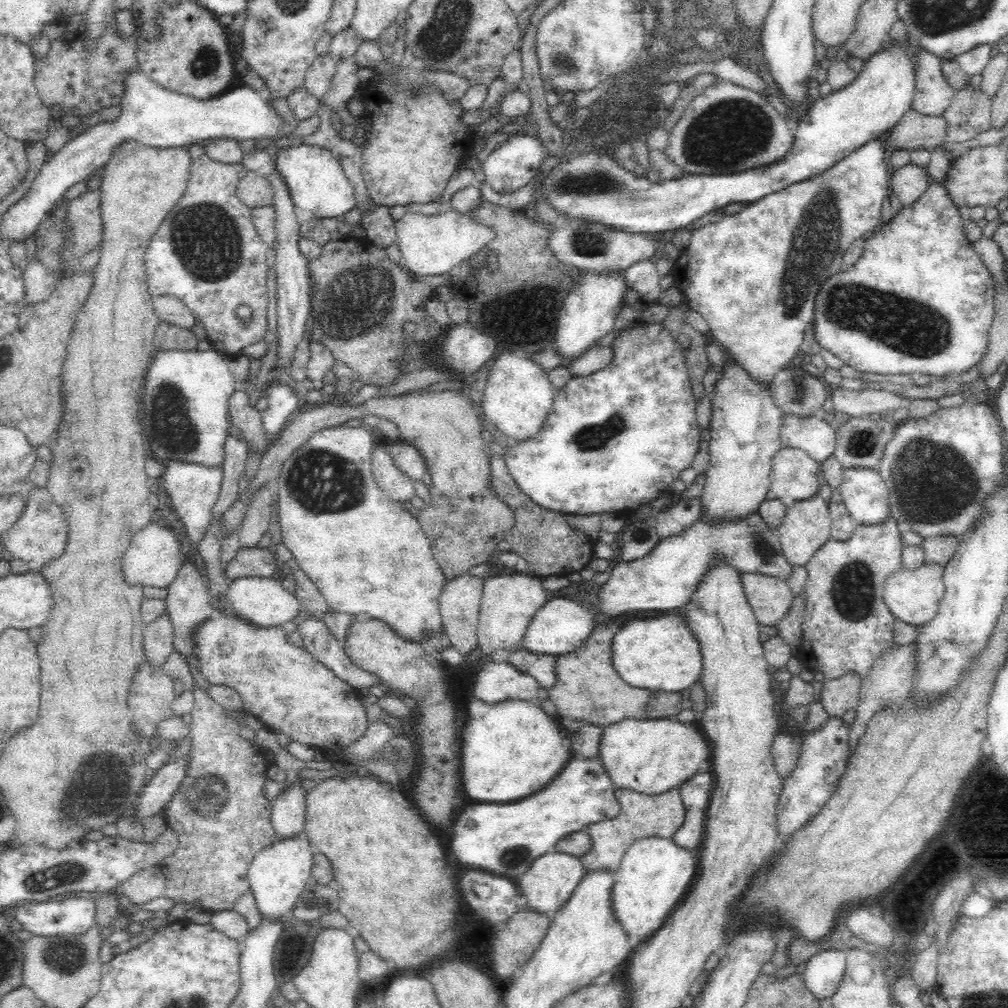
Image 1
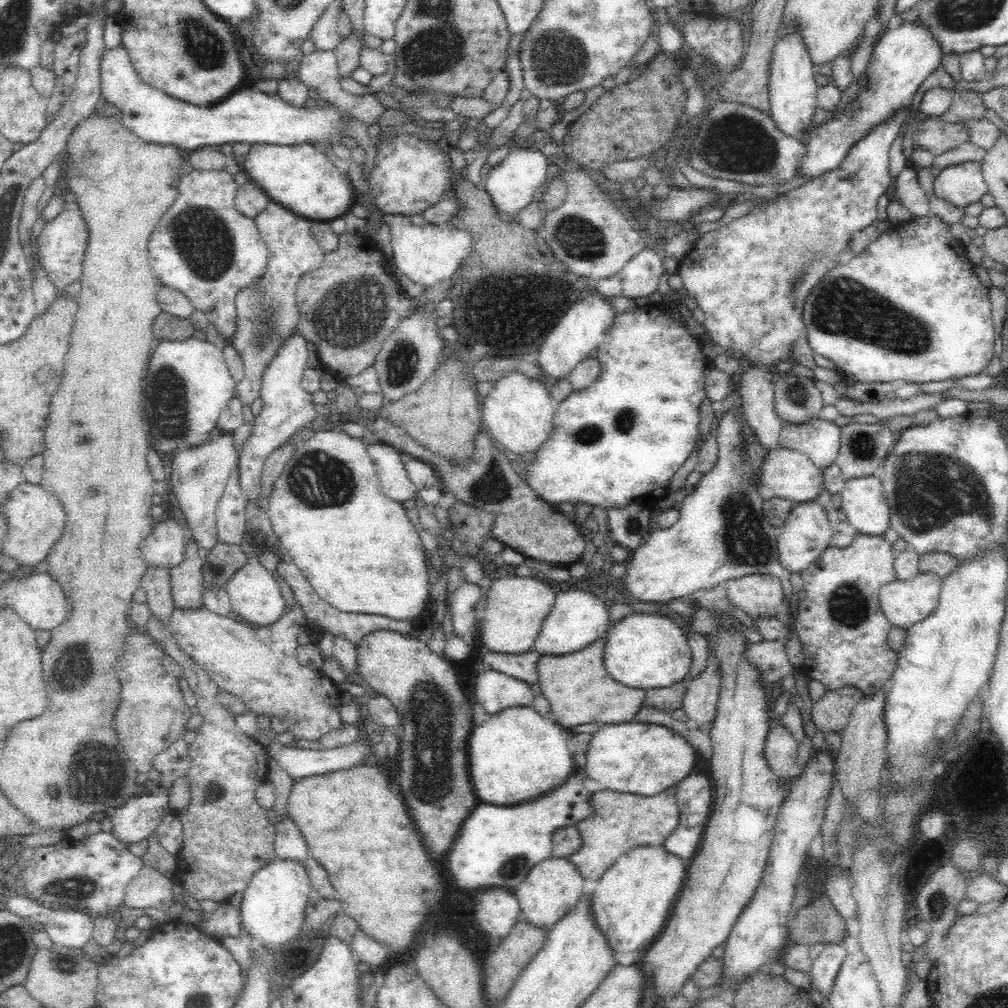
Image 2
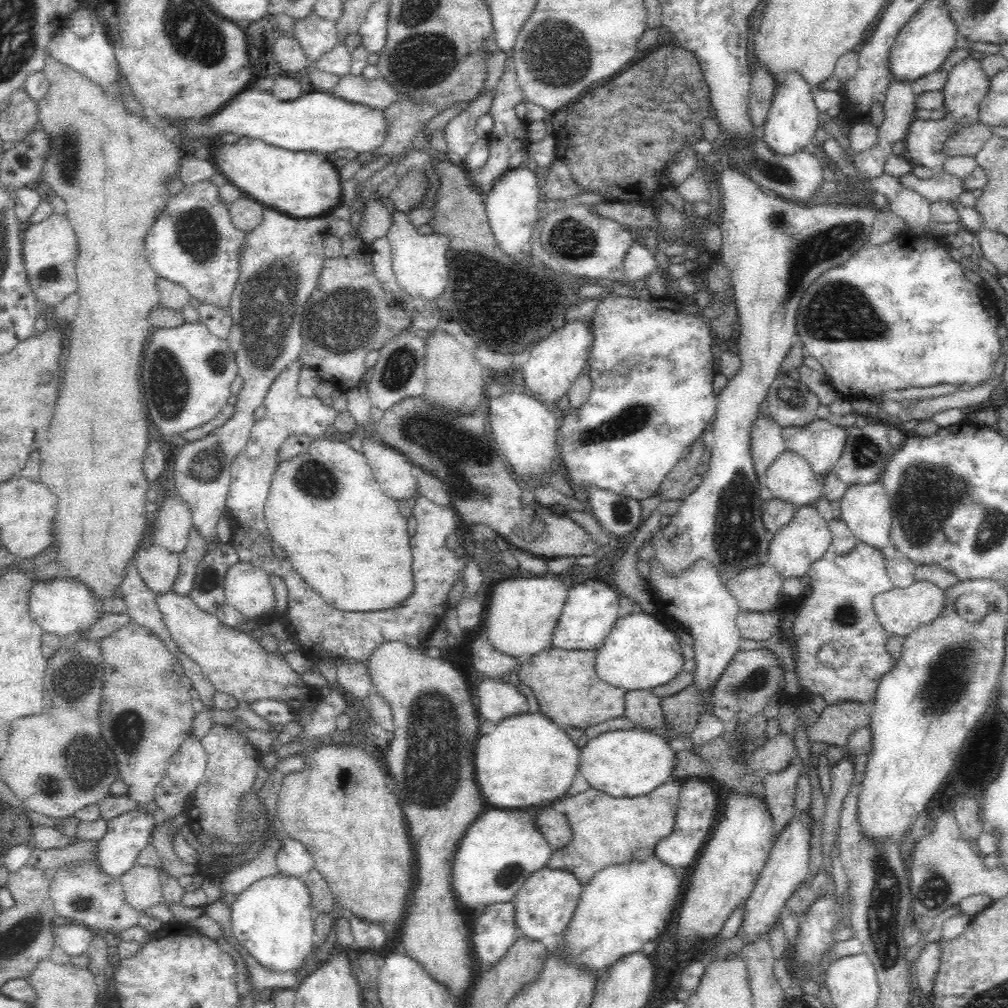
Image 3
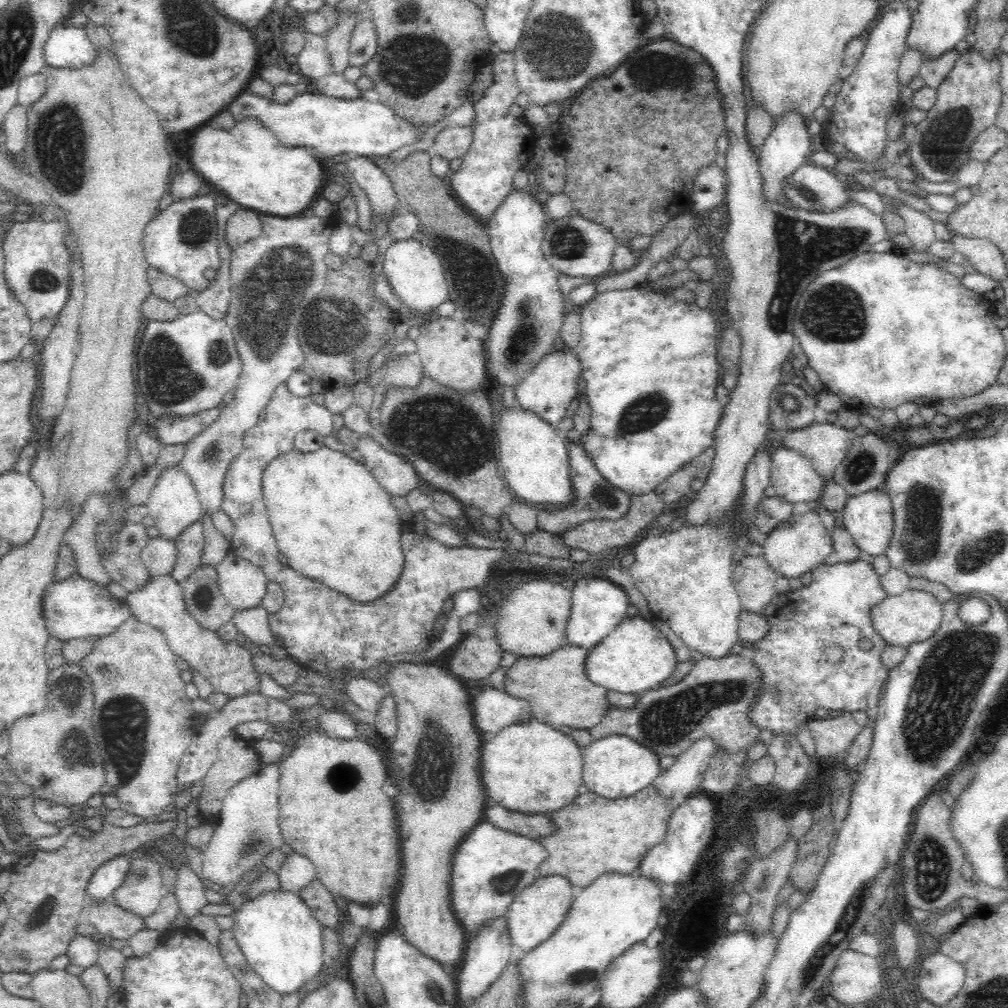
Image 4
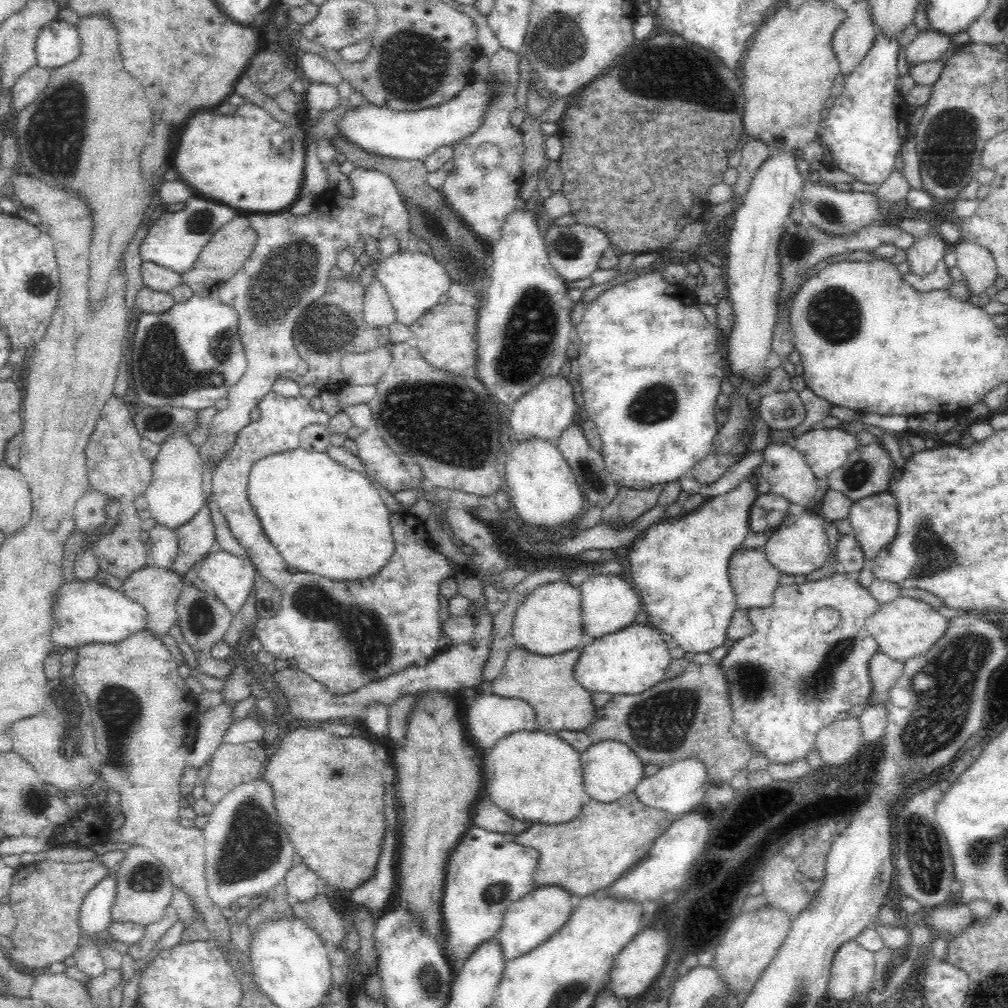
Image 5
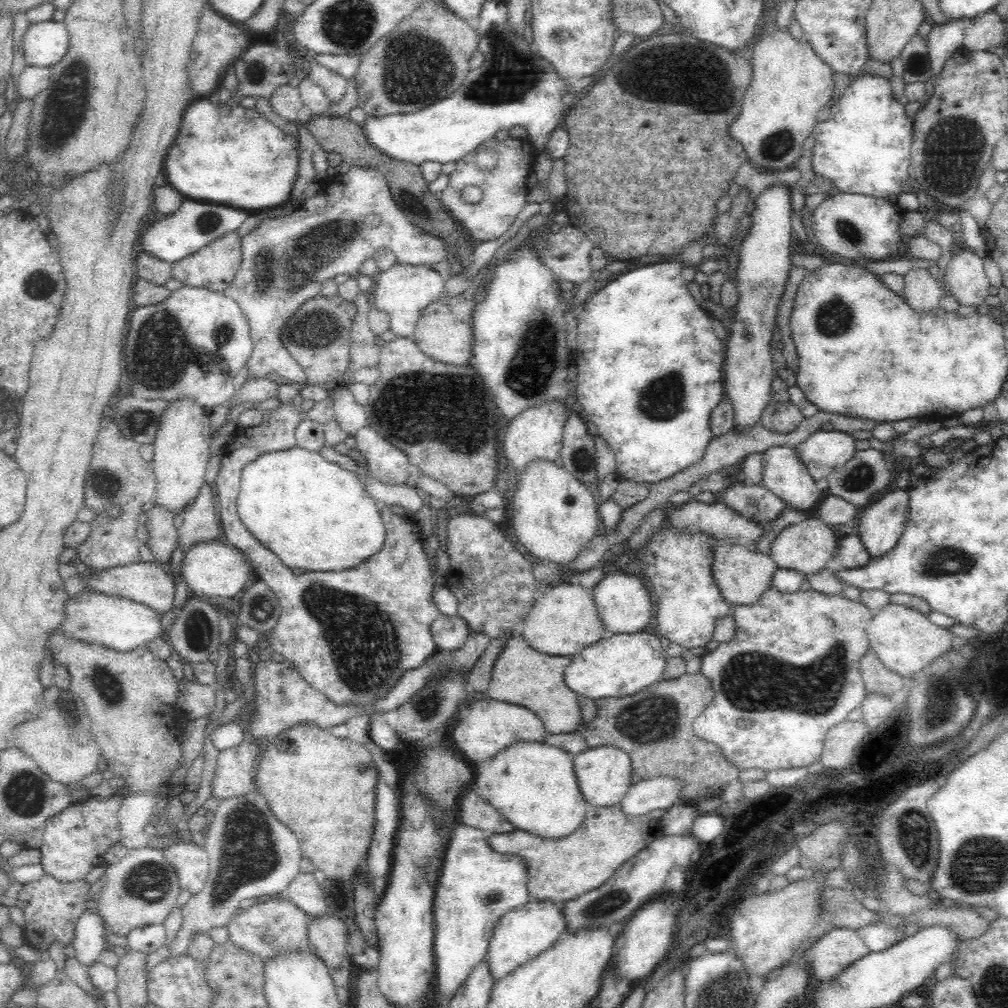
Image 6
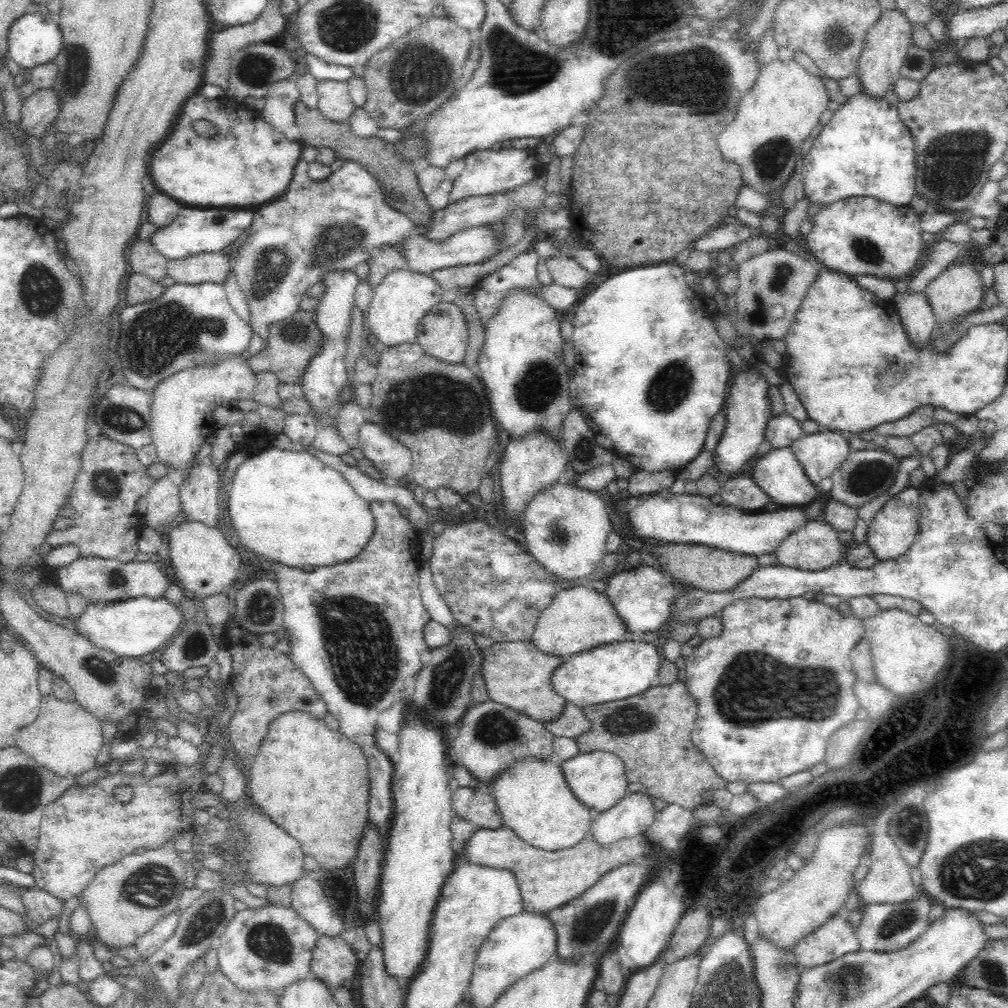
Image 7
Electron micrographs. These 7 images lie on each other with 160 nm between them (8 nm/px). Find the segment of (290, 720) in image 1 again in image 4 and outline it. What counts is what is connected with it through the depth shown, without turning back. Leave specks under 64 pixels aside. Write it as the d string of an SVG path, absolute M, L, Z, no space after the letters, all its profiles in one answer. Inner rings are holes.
M170 576L151 577L142 588L129 593L126 604L132 609L134 617L143 624L161 630L172 650L188 666L198 670L213 686L213 692L227 694L229 697L258 693L258 676L252 669L251 654L236 641L225 644L216 631L202 629L199 623L187 614L180 584Z

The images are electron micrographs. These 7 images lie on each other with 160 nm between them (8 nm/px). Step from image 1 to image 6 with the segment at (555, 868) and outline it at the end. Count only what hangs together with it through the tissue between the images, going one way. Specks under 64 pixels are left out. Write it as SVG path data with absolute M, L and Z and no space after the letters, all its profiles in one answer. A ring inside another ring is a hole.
M530 899L522 907L507 912L500 918L492 932L484 960L488 963L488 969L490 969L490 975L494 977L494 982L504 978L507 974L512 974L513 970L555 945L561 934L565 932L562 906L563 903L554 901Z

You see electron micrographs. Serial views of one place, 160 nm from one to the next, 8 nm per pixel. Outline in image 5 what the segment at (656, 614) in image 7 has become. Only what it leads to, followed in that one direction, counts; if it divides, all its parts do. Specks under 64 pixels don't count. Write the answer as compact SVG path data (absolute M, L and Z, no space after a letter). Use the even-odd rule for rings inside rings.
M598 574L588 578L580 587L582 598L582 623L585 636L601 638L605 634L618 632L635 623L636 617L643 609L642 598L634 590L630 579L622 574Z

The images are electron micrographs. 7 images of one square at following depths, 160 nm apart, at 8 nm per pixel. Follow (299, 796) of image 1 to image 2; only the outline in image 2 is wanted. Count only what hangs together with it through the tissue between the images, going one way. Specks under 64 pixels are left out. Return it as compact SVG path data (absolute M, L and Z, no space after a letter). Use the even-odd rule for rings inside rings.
M284 814L284 818L275 824L275 853L279 860L303 863L309 856L306 841L296 823Z

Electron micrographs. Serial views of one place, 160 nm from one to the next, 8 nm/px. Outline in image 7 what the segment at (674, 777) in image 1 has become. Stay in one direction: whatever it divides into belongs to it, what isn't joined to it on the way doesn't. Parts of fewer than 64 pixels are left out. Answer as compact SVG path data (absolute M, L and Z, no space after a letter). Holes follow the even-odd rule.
M595 750L589 753L580 753L565 760L561 766L562 775L574 796L589 809L604 812L612 808L621 798L627 795L628 781L625 777L624 763L620 757L612 752Z

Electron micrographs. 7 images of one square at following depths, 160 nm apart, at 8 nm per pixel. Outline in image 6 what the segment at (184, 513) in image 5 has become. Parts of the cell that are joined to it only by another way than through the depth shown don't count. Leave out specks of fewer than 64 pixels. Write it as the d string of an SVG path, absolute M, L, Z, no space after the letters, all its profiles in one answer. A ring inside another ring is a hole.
M180 396L168 400L167 406L160 414L152 442L154 454L151 467L156 477L156 494L154 502L170 512L178 512L188 506L196 496L200 486L205 482L208 456L210 452L210 432L208 411L193 398Z

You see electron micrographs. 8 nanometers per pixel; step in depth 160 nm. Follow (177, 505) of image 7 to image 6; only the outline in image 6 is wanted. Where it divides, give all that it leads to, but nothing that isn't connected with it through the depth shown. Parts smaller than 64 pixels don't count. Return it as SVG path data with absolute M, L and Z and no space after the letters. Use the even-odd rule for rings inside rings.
M154 502L154 506L145 515L147 520L144 525L149 534L147 544L152 551L153 560L168 568L170 554L174 552L176 542L179 541L174 522L175 513Z

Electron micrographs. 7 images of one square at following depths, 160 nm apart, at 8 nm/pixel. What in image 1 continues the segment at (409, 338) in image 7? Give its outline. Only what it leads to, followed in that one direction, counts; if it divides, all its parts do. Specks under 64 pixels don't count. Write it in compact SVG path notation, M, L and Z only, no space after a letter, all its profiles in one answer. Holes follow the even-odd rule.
M444 209L440 214L430 214L430 216L429 213L421 216L420 213L407 214L406 212L400 220L395 222L394 228L397 235L395 243L400 247L403 264L410 269L410 272L422 277L440 276L450 272L454 266L467 261L495 238L495 233L490 227L474 222L470 215L454 209Z

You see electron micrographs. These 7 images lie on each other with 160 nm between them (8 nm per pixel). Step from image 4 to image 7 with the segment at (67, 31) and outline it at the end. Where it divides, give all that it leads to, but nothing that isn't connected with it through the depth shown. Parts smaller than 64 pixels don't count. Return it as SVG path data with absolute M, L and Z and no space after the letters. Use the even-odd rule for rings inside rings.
M29 10L12 22L6 36L6 46L9 58L19 64L22 71L27 71L35 66L46 64L58 56L62 50L62 33L56 19Z

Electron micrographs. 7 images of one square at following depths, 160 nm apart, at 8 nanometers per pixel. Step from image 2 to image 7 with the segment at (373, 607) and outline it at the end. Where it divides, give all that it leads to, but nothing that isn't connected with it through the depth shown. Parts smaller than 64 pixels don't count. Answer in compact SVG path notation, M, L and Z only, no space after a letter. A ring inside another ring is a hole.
M268 446L266 449L257 451L246 458L242 464L238 464L238 468L236 468L236 472L234 472L234 478L232 478L232 484L230 484L228 490L227 508L233 532L238 534L238 550L251 552L259 558L259 561L262 562L264 566L272 562L292 568L301 568L304 564L319 567L338 564L338 562L346 562L350 560L350 558L354 558L356 554L364 548L364 544L368 542L370 534L374 532L374 517L372 517L372 513L370 513L370 509L368 509L368 501L360 498L358 494L356 494L356 491L349 485L340 472L318 460L313 454L310 455L310 453L306 453L306 451L303 450L280 450L276 447Z

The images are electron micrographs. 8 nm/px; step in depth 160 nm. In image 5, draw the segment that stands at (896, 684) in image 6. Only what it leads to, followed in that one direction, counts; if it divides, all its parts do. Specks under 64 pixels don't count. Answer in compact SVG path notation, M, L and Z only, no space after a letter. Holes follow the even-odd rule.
M882 652L874 654L868 660L868 679L872 692L867 704L876 704L889 699L889 691L895 686L904 670L904 663L896 661Z

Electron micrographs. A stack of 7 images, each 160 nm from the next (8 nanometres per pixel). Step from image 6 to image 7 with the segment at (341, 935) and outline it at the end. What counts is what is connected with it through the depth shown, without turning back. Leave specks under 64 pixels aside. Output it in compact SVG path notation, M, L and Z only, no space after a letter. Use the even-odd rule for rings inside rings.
M319 935L313 950L311 974L332 992L341 986L350 986L358 972L359 959L349 938L349 935L334 938Z

